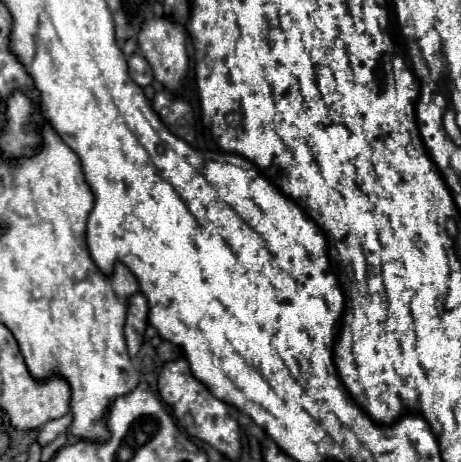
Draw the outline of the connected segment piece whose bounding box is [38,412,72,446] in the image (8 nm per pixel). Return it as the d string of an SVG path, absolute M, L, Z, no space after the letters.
M68 412L66 416L62 416L62 418L58 418L58 420L50 420L48 424L44 424L44 426L40 428L40 432L38 432L38 442L40 442L42 446L46 446L46 444L52 442L60 432L66 432L68 426L70 426L70 422L72 422L72 412Z

